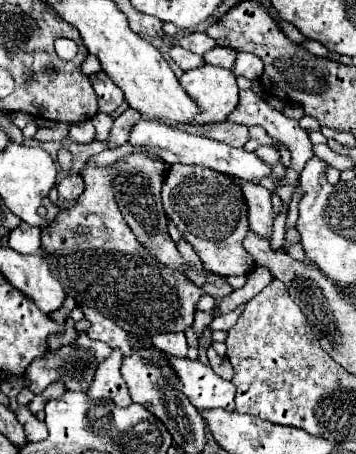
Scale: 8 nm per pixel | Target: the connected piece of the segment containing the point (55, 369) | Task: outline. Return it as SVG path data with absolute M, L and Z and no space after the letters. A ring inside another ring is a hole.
M80 332L78 340L76 340L74 344L60 348L60 352L56 352L56 354L52 354L52 352L48 350L44 358L32 362L32 364L28 366L26 376L24 376L26 386L28 386L34 394L38 394L38 392L44 390L48 384L60 380L60 382L66 384L66 390L82 390L82 392L86 392L86 390L88 390L88 384L92 382L92 376L94 376L94 372L96 372L96 366L98 366L100 360L104 360L104 356L108 356L110 352L112 352L112 348L108 348L108 344L98 342L98 340L92 340L92 338L88 338L86 332Z

